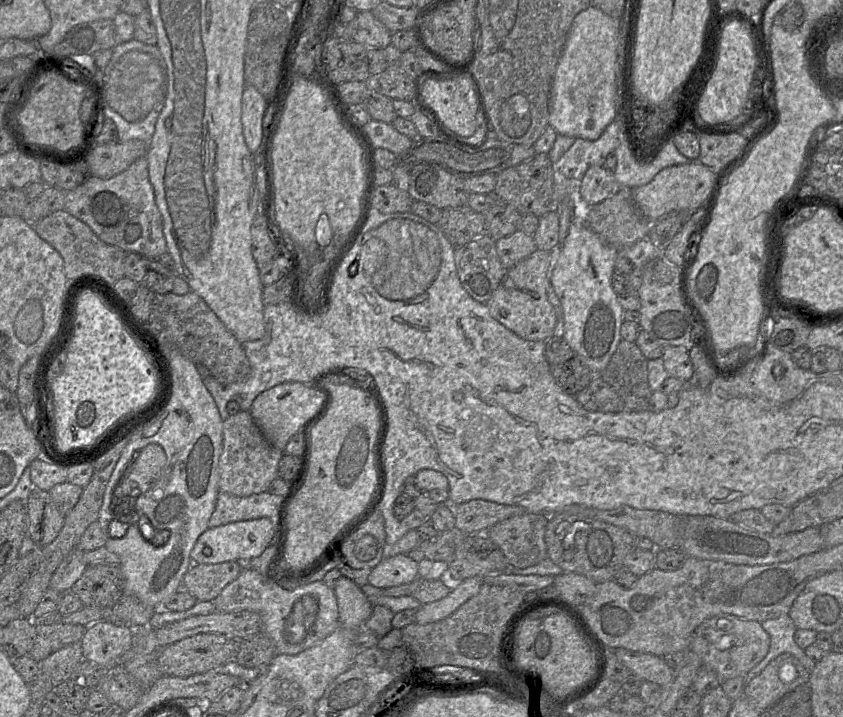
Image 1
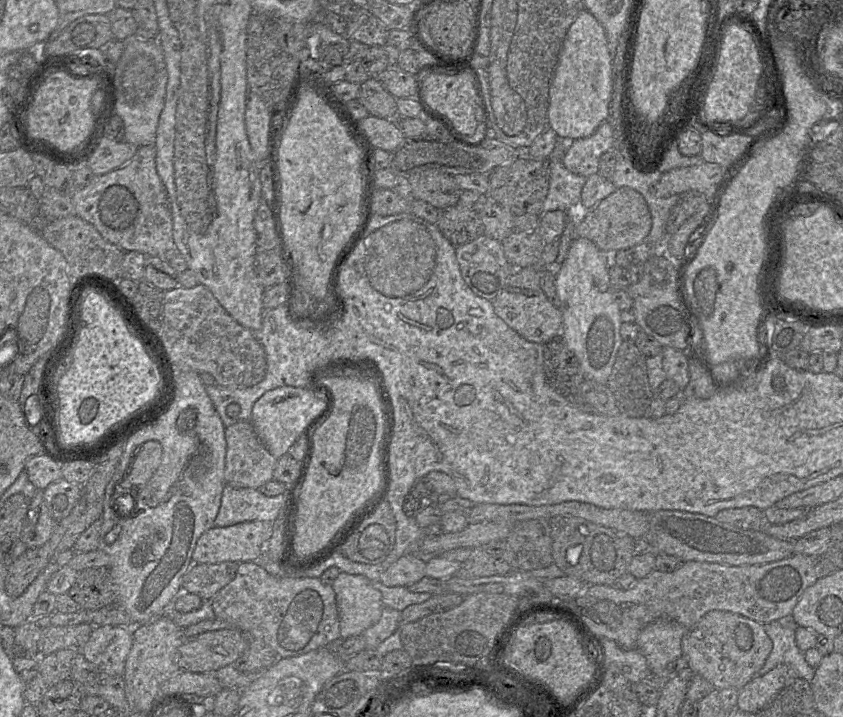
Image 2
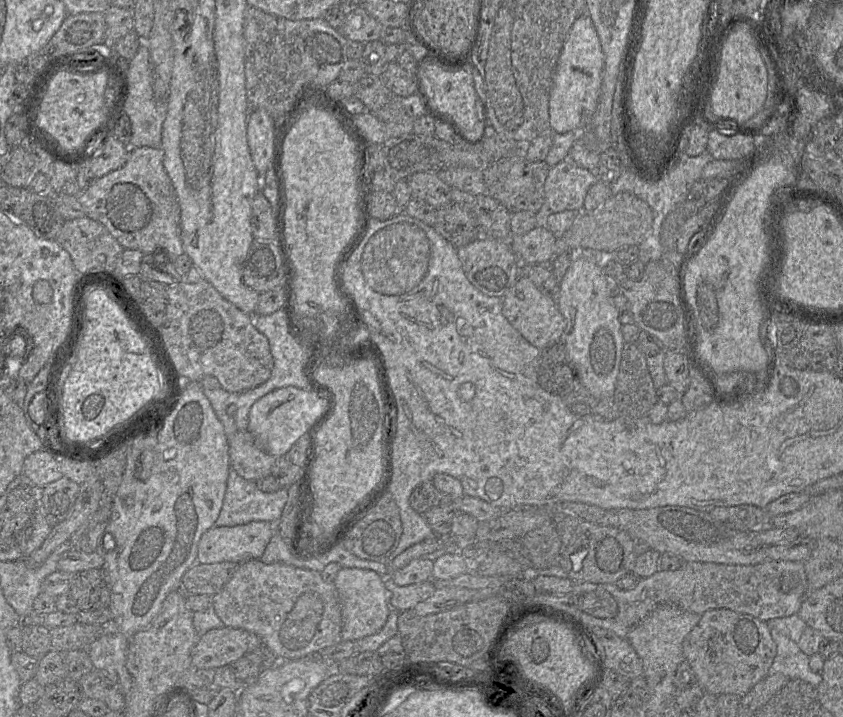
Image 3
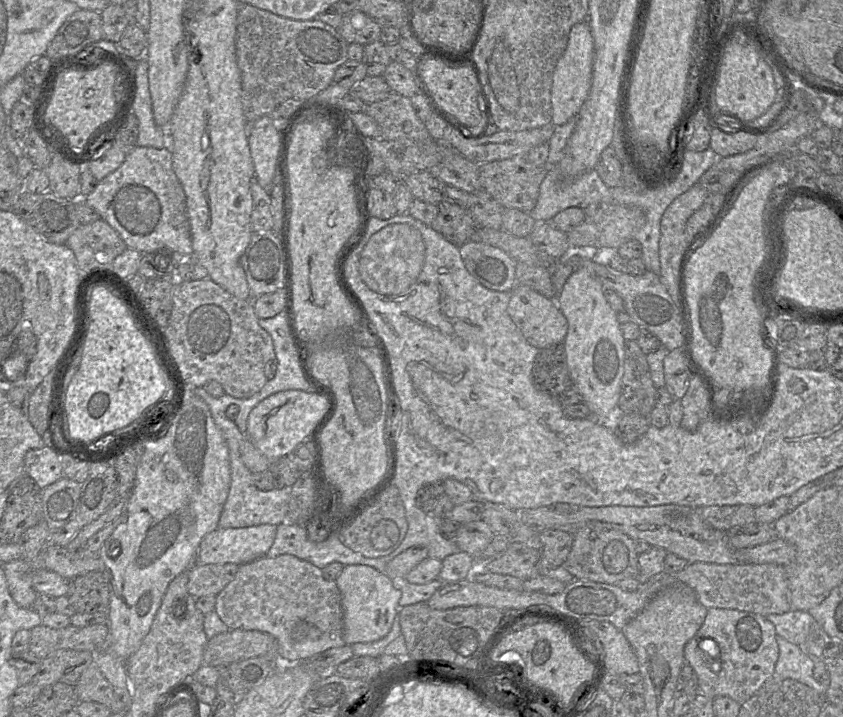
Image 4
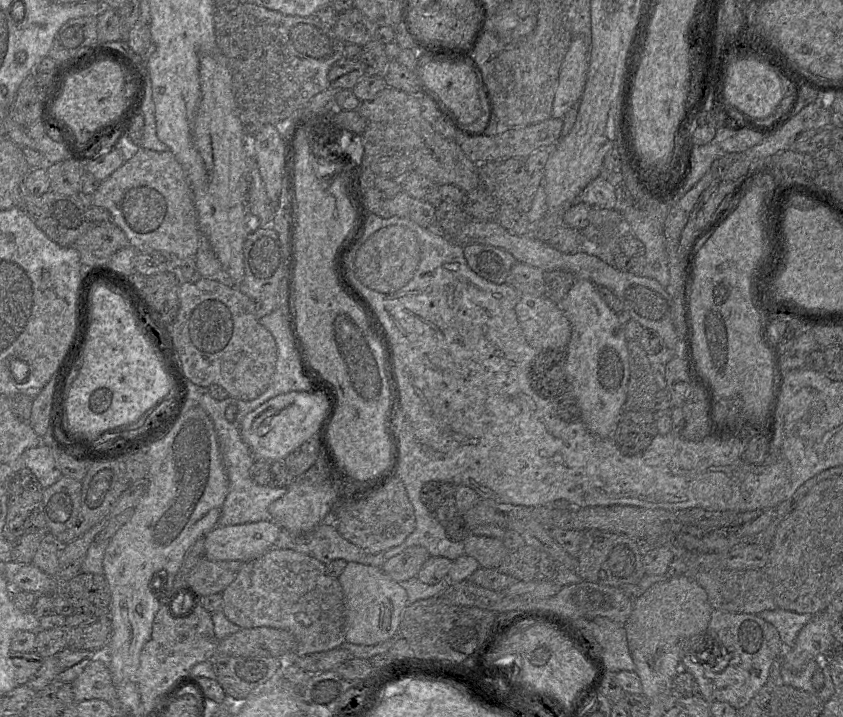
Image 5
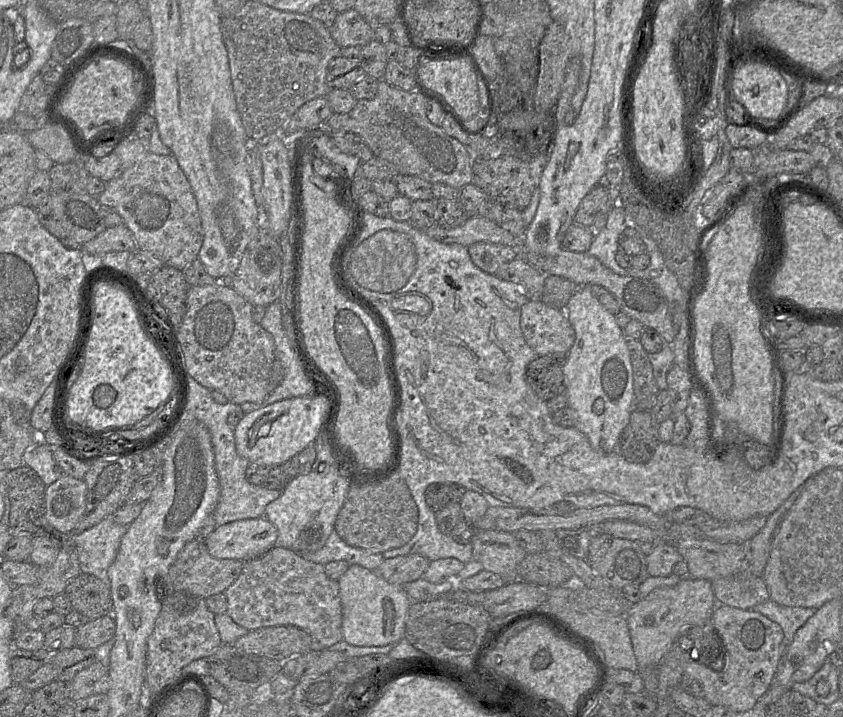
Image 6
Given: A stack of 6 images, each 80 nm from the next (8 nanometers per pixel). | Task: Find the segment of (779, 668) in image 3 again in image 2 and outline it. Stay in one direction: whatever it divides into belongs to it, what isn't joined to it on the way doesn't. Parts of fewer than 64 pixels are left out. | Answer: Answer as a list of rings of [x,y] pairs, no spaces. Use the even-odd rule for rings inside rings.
[[[791,615],[764,625],[773,648],[754,677],[761,677],[776,666],[785,664],[797,673],[797,678],[805,679],[809,683],[812,681],[815,669],[806,662],[804,653],[796,645],[795,631],[798,627]]]

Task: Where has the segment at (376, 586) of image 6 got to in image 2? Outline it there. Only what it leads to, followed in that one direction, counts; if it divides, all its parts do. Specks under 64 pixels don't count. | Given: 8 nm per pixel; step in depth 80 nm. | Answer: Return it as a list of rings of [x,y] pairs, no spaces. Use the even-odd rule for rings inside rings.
[[[340,572],[332,583],[339,616],[340,638],[361,635],[382,612],[381,593],[362,575]]]

